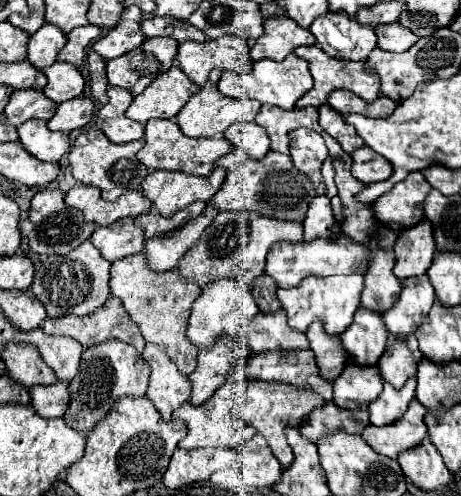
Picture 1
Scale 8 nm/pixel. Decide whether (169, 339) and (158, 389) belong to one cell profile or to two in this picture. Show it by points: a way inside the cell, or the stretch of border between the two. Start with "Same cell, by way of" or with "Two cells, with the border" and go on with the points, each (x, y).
Two cells, with the border (146, 343), (162, 346), (164, 348), (164, 351), (166, 351), (167, 356), (169, 356), (169, 358), (177, 365), (179, 372), (189, 377)

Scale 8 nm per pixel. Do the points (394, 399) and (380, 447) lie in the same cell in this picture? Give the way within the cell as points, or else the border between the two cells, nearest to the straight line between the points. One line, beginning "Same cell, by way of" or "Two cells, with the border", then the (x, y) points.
Two cells, with the border (369, 424), (378, 427), (395, 424), (405, 414), (410, 403), (415, 399)

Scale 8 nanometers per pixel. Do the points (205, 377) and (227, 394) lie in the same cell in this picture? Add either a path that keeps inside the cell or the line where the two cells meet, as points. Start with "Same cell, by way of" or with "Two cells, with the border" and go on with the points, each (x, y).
Two cells, with the border (189, 401), (193, 406), (201, 406), (228, 381)

